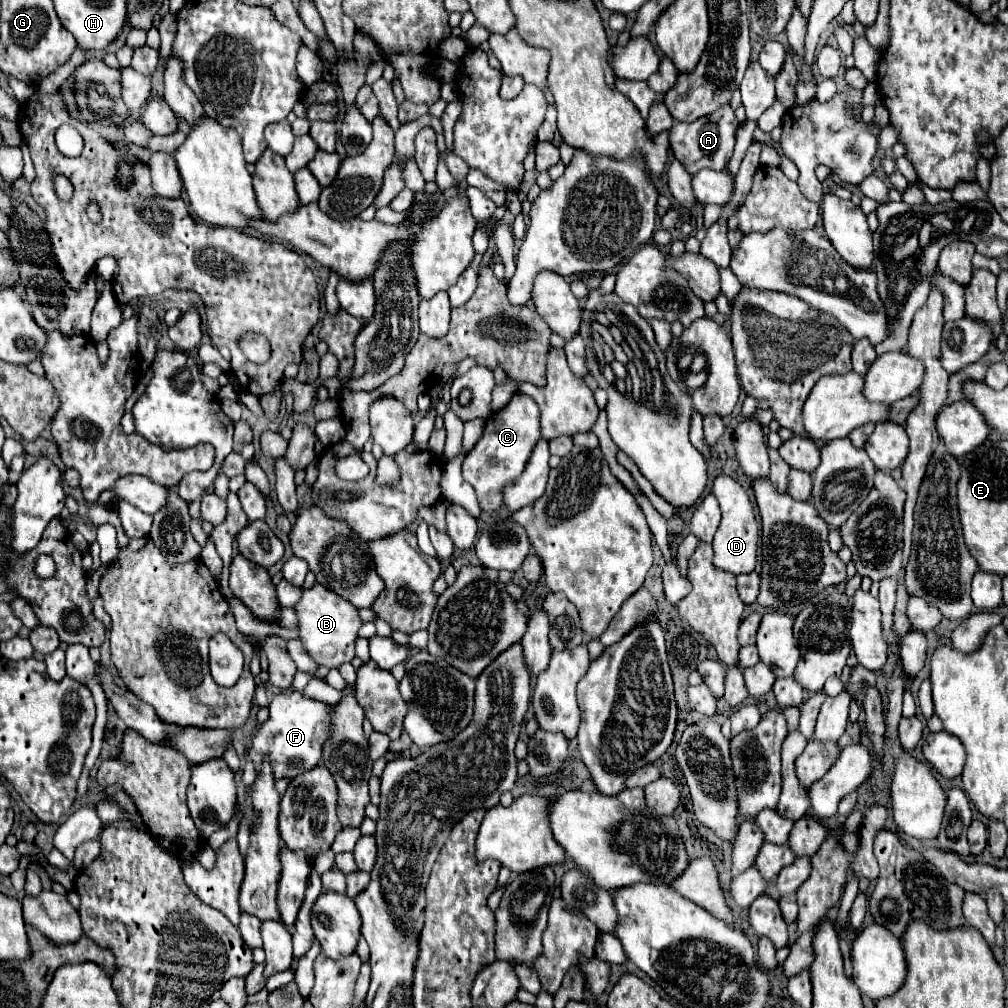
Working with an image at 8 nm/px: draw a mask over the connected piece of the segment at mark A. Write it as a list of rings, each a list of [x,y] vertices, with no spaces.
[[[730,105],[716,109],[710,117],[700,117],[692,123],[674,123],[670,129],[670,147],[674,157],[686,167],[688,173],[696,173],[700,169],[724,169],[732,157],[734,143],[736,143],[736,129],[740,121],[734,117]]]

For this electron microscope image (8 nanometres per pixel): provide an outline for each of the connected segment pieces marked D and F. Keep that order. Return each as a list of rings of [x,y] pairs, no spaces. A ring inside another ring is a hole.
[[[720,475],[714,481],[712,493],[716,495],[720,509],[722,509],[722,521],[716,531],[716,537],[712,541],[714,547],[714,565],[718,569],[724,569],[728,573],[740,575],[740,573],[752,573],[756,567],[756,558],[760,540],[760,528],[756,521],[752,503],[746,495],[746,491],[728,475]]]
[[[284,689],[272,699],[270,719],[258,725],[258,733],[250,749],[250,761],[260,763],[262,755],[268,753],[276,779],[296,777],[320,763],[322,747],[328,735],[330,735],[330,707],[322,701],[306,697],[302,691]]]

